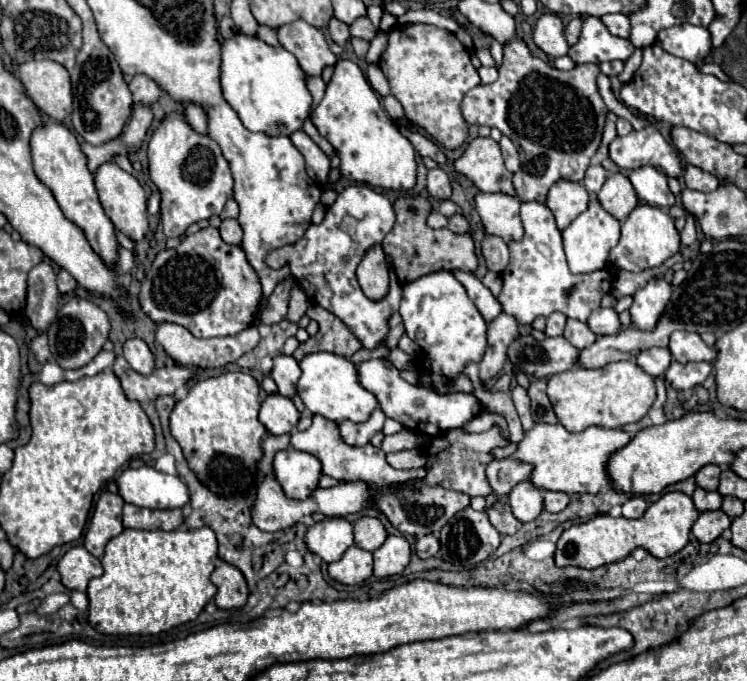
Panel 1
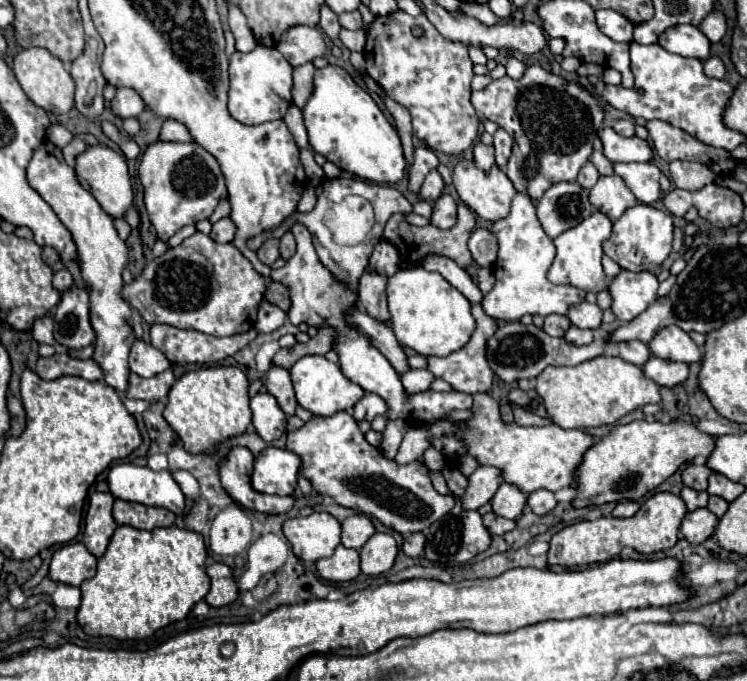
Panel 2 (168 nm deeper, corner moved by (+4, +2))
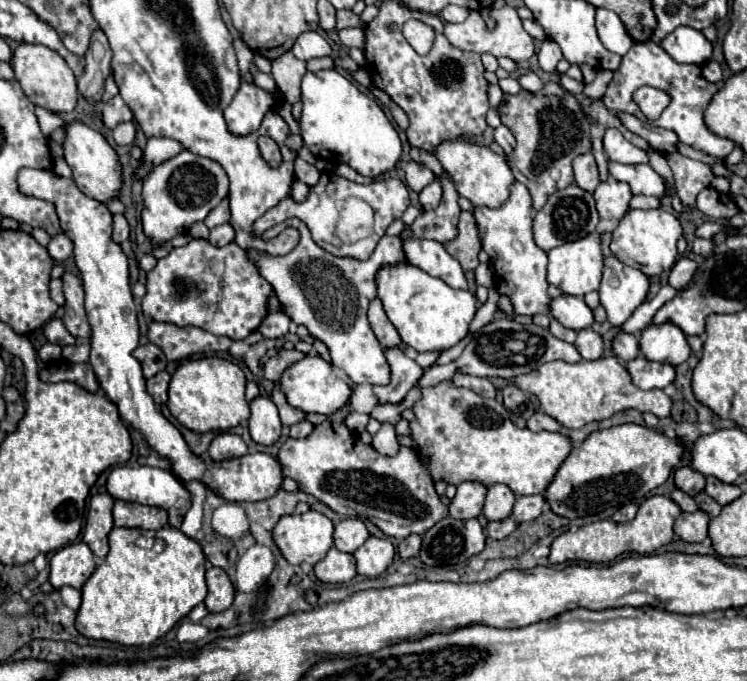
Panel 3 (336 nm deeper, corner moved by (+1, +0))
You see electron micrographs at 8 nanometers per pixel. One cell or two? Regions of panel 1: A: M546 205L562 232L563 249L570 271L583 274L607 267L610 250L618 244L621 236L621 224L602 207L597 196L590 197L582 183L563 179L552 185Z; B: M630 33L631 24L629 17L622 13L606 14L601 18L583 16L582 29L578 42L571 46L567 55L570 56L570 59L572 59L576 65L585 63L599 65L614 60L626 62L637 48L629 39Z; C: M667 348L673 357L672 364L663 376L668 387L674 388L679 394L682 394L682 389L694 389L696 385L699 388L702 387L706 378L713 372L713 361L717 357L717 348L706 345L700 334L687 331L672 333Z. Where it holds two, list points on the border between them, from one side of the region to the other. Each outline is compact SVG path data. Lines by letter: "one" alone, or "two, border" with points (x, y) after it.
A: two, border (590, 197), (585, 209), (561, 230)
B: two, border (601, 18), (601, 22), (613, 34), (628, 38)
C: two, border (673, 360), (675, 359), (680, 362), (712, 362)

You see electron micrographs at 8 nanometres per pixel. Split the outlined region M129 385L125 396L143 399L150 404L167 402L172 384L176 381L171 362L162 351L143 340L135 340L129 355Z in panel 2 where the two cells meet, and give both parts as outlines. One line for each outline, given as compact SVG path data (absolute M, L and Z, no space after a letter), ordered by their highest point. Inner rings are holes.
M135 340L129 355L131 372L150 378L171 369L171 362L162 351L143 340Z
M171 369L154 377L144 378L131 372L129 375L129 385L125 396L129 399L143 399L150 404L157 402L167 402L168 394L172 384L176 381Z

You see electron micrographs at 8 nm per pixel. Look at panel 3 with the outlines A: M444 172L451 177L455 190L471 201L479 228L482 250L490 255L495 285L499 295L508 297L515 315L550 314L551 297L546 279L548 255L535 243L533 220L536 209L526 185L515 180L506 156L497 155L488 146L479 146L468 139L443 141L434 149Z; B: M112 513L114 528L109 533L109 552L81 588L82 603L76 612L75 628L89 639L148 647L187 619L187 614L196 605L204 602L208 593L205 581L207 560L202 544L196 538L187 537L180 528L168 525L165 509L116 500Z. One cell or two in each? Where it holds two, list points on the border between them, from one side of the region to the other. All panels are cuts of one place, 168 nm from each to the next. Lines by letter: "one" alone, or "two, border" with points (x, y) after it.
A: two, border (516, 180), (510, 186), (506, 199), (497, 208), (474, 208)
B: two, border (167, 524), (154, 530), (138, 527), (114, 527)

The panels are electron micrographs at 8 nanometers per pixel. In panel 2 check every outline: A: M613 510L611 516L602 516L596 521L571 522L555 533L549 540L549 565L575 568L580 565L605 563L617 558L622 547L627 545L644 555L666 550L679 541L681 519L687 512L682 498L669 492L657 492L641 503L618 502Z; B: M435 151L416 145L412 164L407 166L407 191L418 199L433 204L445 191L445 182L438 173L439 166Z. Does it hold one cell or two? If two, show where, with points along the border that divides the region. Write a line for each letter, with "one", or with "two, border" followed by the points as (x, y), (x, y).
A: two, border (640, 503), (640, 506), (631, 516), (611, 516)
B: two, border (436, 169), (433, 168), (423, 178), (417, 195)

